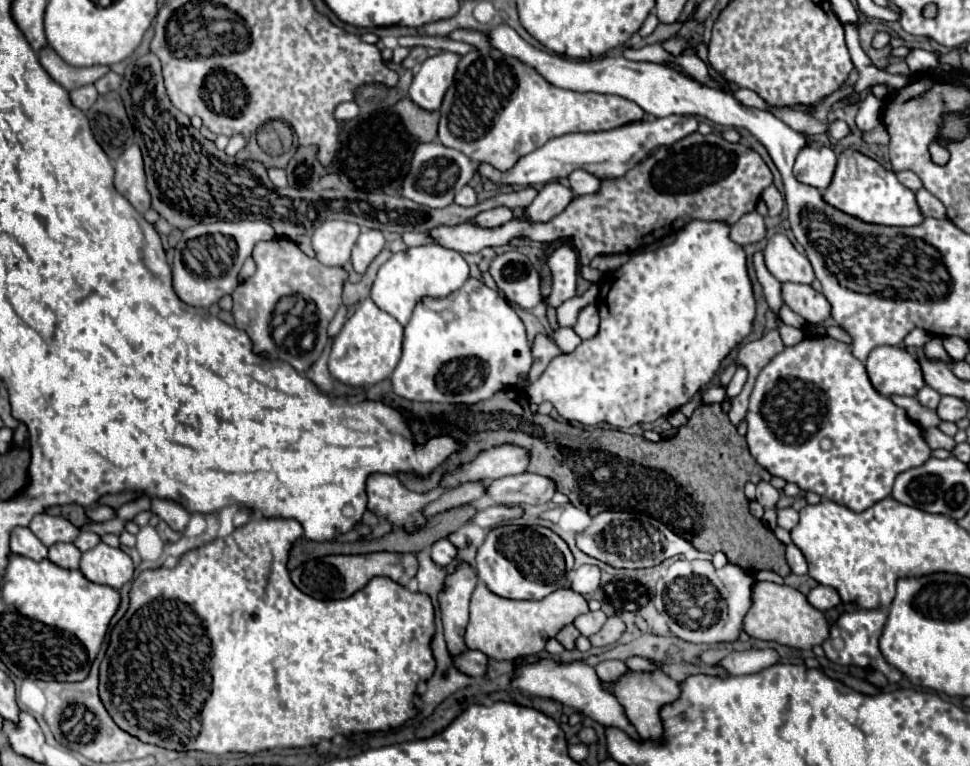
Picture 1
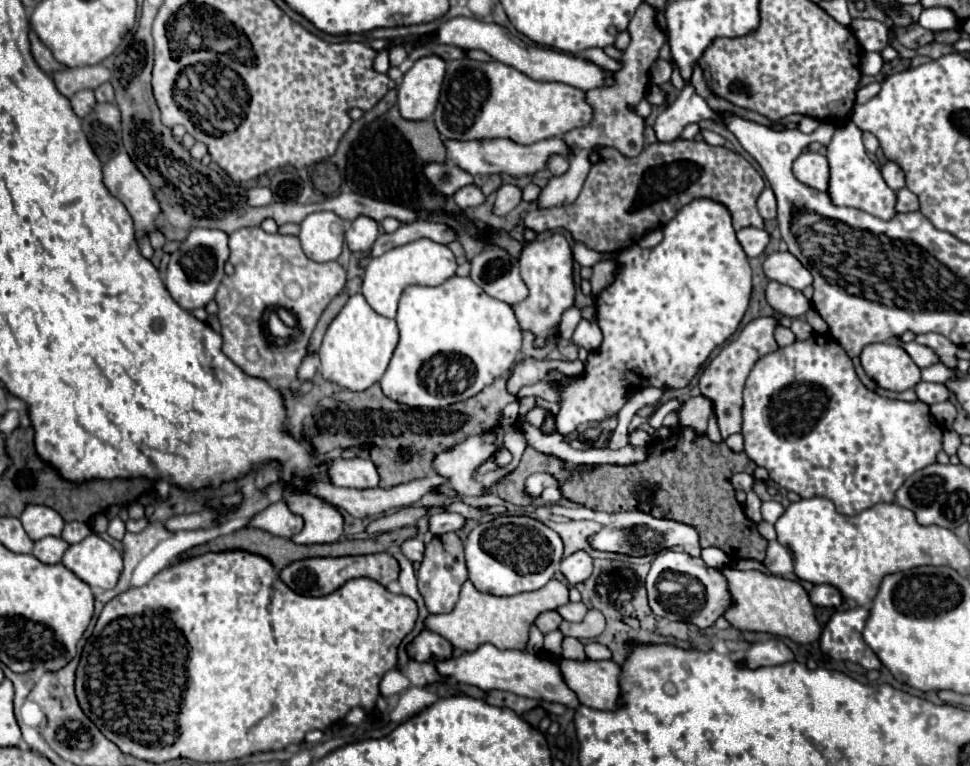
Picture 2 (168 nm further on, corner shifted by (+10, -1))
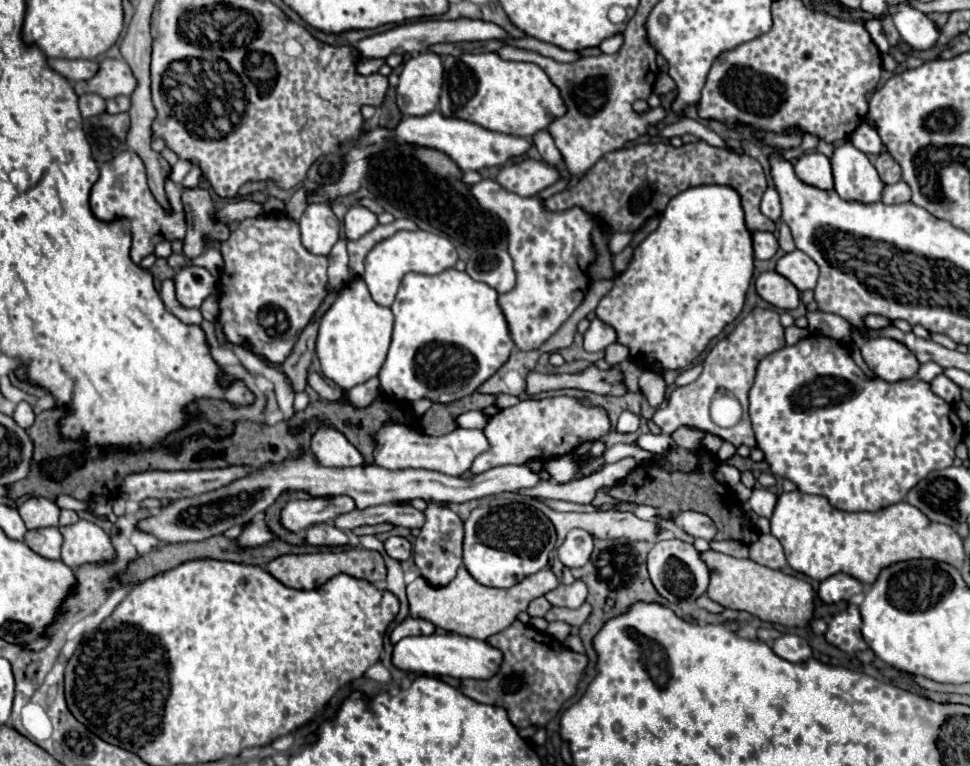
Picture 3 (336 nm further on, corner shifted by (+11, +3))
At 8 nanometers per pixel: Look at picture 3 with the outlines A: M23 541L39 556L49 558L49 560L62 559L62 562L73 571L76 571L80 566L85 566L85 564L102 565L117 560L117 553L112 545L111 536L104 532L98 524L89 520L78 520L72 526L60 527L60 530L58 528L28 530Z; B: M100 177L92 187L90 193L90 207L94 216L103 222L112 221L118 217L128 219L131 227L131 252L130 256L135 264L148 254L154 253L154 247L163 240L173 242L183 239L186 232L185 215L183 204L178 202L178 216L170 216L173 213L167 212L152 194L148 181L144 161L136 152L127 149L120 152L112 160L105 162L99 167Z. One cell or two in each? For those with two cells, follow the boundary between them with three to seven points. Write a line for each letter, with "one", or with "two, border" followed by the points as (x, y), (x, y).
A: two, border (60, 530), (59, 532), (62, 537), (60, 546), (61, 558)
B: one

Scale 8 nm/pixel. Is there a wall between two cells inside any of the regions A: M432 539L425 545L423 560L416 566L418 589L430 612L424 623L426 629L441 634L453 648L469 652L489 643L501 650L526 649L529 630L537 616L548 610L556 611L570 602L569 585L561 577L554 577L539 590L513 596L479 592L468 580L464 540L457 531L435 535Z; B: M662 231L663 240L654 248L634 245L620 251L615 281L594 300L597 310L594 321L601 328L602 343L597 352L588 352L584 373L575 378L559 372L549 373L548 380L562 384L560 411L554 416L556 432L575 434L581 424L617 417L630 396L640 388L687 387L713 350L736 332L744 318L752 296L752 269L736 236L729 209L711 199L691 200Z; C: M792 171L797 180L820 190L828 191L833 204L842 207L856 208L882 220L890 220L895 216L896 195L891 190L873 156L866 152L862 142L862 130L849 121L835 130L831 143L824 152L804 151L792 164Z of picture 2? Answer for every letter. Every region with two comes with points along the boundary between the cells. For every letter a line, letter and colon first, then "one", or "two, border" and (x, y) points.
A: two, border (467, 579), (462, 584), (458, 598), (451, 609), (442, 613), (430, 613)
B: one
C: two, border (824, 151), (829, 169), (828, 190)

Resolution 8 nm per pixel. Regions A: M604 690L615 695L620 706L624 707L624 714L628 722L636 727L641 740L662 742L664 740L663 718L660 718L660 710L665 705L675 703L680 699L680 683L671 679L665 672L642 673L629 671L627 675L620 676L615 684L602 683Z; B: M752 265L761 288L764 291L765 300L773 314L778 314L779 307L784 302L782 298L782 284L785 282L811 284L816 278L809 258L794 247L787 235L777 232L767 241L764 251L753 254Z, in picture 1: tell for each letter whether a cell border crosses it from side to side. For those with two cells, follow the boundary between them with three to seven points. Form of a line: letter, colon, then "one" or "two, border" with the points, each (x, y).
A: one
B: two, border (762, 252), (766, 268), (782, 283)

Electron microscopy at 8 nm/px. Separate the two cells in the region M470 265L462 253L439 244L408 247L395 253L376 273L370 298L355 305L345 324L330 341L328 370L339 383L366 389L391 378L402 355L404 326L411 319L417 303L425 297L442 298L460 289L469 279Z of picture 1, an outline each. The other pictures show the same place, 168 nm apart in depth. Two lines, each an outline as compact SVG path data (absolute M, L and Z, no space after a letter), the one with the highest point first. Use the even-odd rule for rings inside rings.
M439 244L408 247L395 253L378 269L370 289L370 298L379 309L405 326L420 300L425 297L442 298L451 295L469 279L469 269L470 265L463 259L462 253Z
M371 298L360 301L353 310L356 309L355 313L349 313L337 336L330 341L328 370L337 383L341 381L360 390L391 378L402 355L404 325L379 309Z

